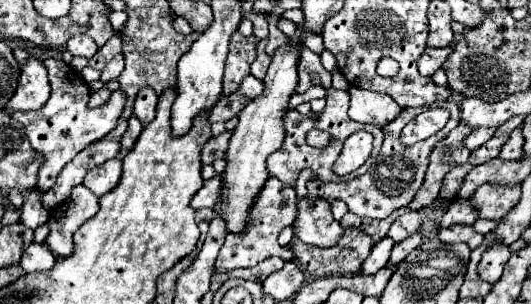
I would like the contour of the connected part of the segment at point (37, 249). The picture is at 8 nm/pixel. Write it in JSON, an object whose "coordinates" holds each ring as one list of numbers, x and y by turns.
{"coordinates":[[31,244,21,256,21,268,25,272,43,272,55,264,53,252,43,244]]}

